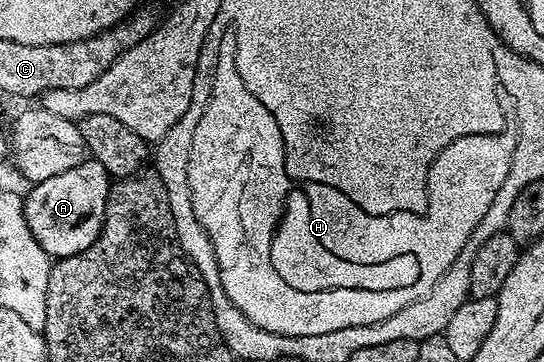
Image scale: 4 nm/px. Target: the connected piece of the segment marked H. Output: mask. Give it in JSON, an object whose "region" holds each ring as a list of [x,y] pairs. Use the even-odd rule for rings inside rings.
{"region":[[[227,31],[224,39],[220,39],[220,55],[216,63],[216,71],[214,72],[214,82],[212,83],[212,93],[208,99],[208,103],[204,107],[204,115],[200,115],[200,121],[196,123],[196,127],[192,131],[192,149],[188,151],[188,191],[192,197],[192,211],[196,213],[196,219],[200,223],[200,227],[204,229],[210,242],[212,243],[212,251],[216,255],[216,263],[220,271],[220,283],[224,287],[224,295],[228,295],[228,299],[232,299],[234,306],[247,317],[256,327],[260,327],[264,331],[272,331],[276,335],[324,335],[324,331],[340,331],[340,327],[354,327],[355,325],[371,325],[372,323],[380,323],[384,319],[388,319],[388,315],[396,315],[396,311],[400,311],[404,307],[408,307],[408,303],[412,303],[416,299],[420,299],[426,293],[430,292],[430,288],[440,280],[444,275],[444,271],[448,271],[448,267],[452,265],[454,260],[458,258],[460,251],[464,246],[471,244],[472,238],[477,234],[480,219],[484,219],[484,215],[488,211],[488,207],[492,205],[496,197],[496,191],[500,191],[500,187],[504,181],[504,175],[508,175],[508,167],[510,166],[510,154],[512,152],[512,137],[509,132],[489,133],[488,135],[464,135],[460,139],[456,139],[456,143],[448,143],[448,147],[444,147],[444,151],[440,151],[440,155],[436,155],[434,161],[429,162],[428,168],[424,173],[424,188],[426,190],[426,207],[424,215],[417,213],[383,213],[375,211],[369,213],[366,209],[361,209],[357,205],[355,198],[348,193],[336,191],[336,187],[328,187],[320,183],[296,183],[293,177],[288,175],[288,171],[282,173],[286,168],[286,144],[282,138],[280,127],[276,127],[276,119],[272,119],[272,111],[268,111],[268,107],[264,107],[264,103],[260,103],[260,99],[256,99],[256,95],[252,95],[252,91],[248,91],[248,87],[244,87],[244,79],[240,79],[240,71],[236,71],[236,63],[234,62],[234,52],[236,51],[236,35],[233,31]],[[278,243],[284,243],[284,255],[278,257],[278,253],[274,249],[278,249]]]}

